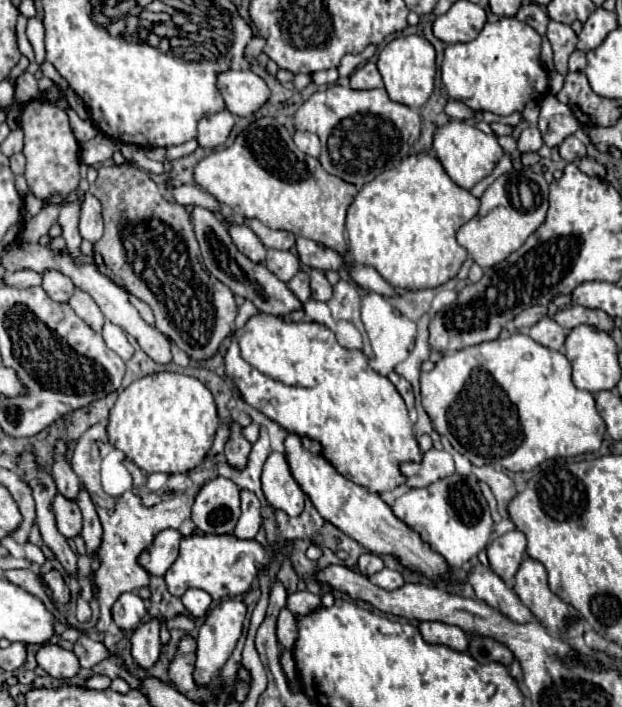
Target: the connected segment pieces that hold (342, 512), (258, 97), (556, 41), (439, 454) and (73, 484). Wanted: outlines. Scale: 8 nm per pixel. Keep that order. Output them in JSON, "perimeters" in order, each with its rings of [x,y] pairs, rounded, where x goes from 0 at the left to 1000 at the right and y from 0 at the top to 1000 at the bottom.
{"perimeters":[[[[461,612],[461,618],[455,621],[455,629],[458,629],[458,646],[461,646],[471,678],[497,700],[506,720],[526,737],[532,737],[555,757],[561,757],[564,762],[580,768],[596,782],[606,782],[606,785],[629,782],[629,785],[641,788],[641,793],[651,802],[670,805],[674,810],[680,810],[693,819],[722,816],[725,805],[719,802],[715,791],[709,785],[696,782],[690,777],[690,771],[674,762],[674,757],[667,751],[661,751],[648,737],[641,737],[632,728],[629,717],[609,700],[593,697],[587,689],[580,689],[580,686],[555,678],[551,672],[545,672],[542,663],[523,649],[519,635],[510,624],[497,621],[497,618],[474,615],[474,612]]],[[[365,99],[349,109],[349,124],[371,160],[387,160],[400,165],[434,137],[434,126],[420,109],[404,99]]],[[[883,30],[876,52],[883,55],[883,61],[889,66],[892,100],[902,103],[902,106],[912,106],[912,83],[924,72],[924,64],[928,64],[924,44],[915,35],[905,35],[905,33],[895,33],[895,30]]],[[[696,632],[693,638],[680,641],[677,655],[651,655],[645,658],[645,666],[654,672],[658,689],[686,689],[703,678],[732,669],[732,658],[728,658],[728,646],[719,638]]],[[[92,621],[85,629],[85,675],[92,683],[92,692],[98,700],[111,703],[111,706],[124,706],[127,697],[127,675],[117,669],[111,652],[105,649],[108,641],[108,629],[105,624]]]]}

